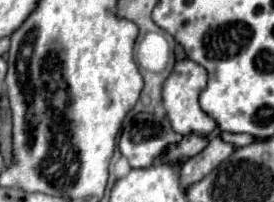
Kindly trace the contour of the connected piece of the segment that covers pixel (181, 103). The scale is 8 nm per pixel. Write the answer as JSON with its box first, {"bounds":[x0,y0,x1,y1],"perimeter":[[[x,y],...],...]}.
{"bounds":[162,59,216,137],"perimeter":[[[182,59],[174,65],[172,73],[168,75],[168,79],[162,83],[162,107],[166,111],[166,117],[172,125],[172,129],[180,135],[202,135],[208,137],[216,125],[214,121],[210,121],[210,117],[206,117],[206,113],[202,113],[200,105],[198,105],[198,93],[202,91],[202,85],[206,85],[206,69],[202,69],[198,63],[190,61],[190,59]]]}

